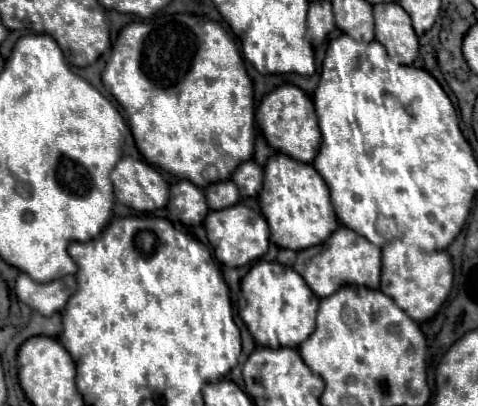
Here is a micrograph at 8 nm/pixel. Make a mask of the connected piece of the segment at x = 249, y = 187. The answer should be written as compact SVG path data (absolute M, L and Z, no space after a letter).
M248 159L232 173L232 181L242 197L256 197L262 187L262 167L254 159Z

